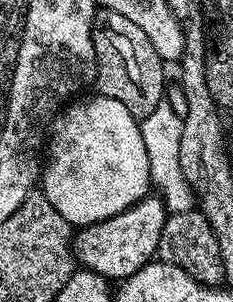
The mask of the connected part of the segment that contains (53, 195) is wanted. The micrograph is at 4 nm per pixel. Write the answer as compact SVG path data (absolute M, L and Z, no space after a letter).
M96 94L94 98L88 103L76 102L71 105L76 107L68 106L62 112L61 119L64 119L64 123L59 139L63 144L56 149L52 159L50 156L41 175L42 194L46 195L48 201L54 205L57 213L61 213L61 217L65 217L72 225L100 223L112 219L114 215L128 211L139 200L146 199L153 187L149 156L142 141L140 120L131 115L129 109L121 105L121 101L100 94Z

